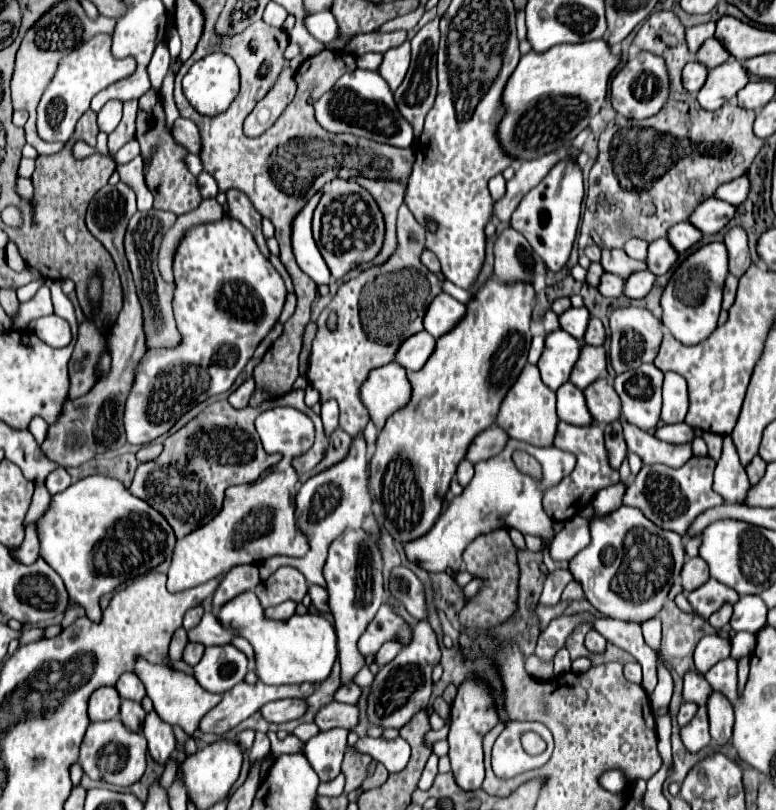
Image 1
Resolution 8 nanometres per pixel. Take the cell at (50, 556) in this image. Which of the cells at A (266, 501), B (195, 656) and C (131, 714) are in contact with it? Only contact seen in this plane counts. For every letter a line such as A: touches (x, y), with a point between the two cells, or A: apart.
A: touches (174, 547)
B: apart
C: apart

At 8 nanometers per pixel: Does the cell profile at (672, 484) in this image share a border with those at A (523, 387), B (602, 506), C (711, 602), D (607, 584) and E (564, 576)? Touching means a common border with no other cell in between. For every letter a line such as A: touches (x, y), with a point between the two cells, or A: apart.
A: apart
B: touches (623, 496)
C: apart
D: touches (652, 521)
E: apart

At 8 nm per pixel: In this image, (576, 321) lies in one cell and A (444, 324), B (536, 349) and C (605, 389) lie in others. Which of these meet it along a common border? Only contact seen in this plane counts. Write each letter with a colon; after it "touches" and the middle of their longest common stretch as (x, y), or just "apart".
A: apart
B: apart
C: apart

